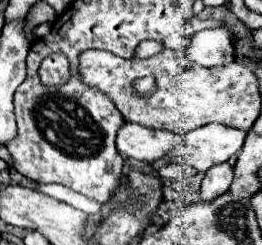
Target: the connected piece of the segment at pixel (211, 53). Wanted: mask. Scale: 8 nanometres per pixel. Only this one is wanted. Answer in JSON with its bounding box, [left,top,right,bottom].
[187,27,233,67]

